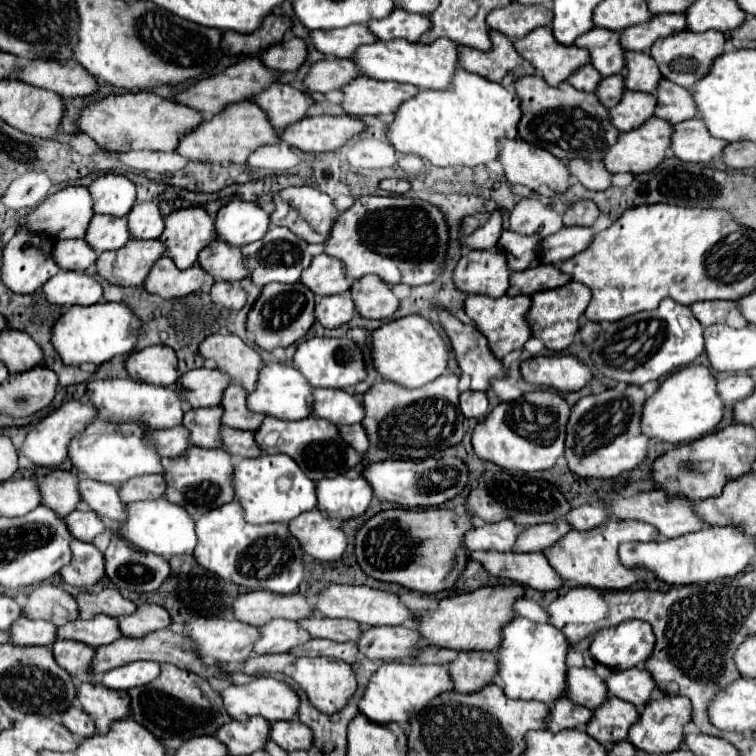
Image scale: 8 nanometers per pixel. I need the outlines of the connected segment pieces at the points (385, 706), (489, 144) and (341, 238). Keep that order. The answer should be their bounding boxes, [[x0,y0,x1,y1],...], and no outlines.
[[359,662,453,726],[387,70,521,166],[325,196,447,286]]

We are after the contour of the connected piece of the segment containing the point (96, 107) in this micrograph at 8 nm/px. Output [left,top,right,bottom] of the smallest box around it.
[77,92,203,152]

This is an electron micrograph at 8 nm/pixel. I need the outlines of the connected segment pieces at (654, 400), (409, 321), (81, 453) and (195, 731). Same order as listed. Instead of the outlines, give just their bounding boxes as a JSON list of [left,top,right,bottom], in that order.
[[641,364,723,444],[371,316,449,388],[67,420,163,486],[131,664,231,738]]

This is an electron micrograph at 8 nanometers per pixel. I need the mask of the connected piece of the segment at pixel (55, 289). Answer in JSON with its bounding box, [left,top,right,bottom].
[43,272,103,308]

